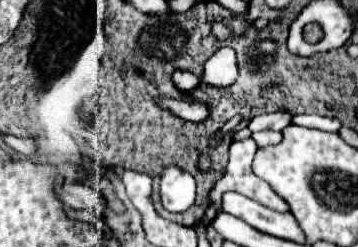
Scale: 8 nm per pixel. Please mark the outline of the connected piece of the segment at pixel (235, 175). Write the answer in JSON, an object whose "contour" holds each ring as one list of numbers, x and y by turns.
{"contour":[[246,138,246,140,240,140,240,142,232,142,232,146,230,146,230,162,228,162,228,166,226,166,226,172,224,172,224,176,214,184,214,188,210,190,209,200,211,203,209,208,201,220,198,220,198,222,192,224,192,226,188,226,188,228,198,230,200,226,209,224,217,212,221,210,221,198,223,194,229,190,234,190,234,192,238,192,238,194,244,194,244,196,256,200,258,204,264,204,266,208,272,208,272,210,276,210,276,212,288,212,288,204,284,204,284,200,280,200,280,196,276,196,276,194,272,192,272,188,268,188,268,184,264,184,264,180,260,180,260,178,252,172,252,160,254,160,256,150,258,150,258,146,256,146,256,142,254,142,252,138]]}

